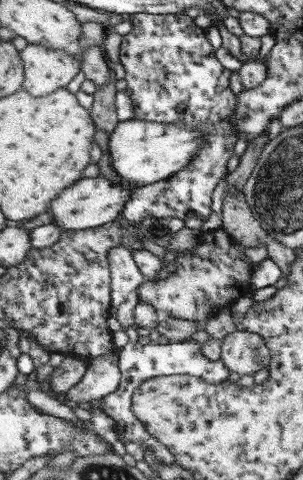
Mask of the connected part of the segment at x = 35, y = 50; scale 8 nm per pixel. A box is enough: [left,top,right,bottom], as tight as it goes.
[21,43,82,97]

